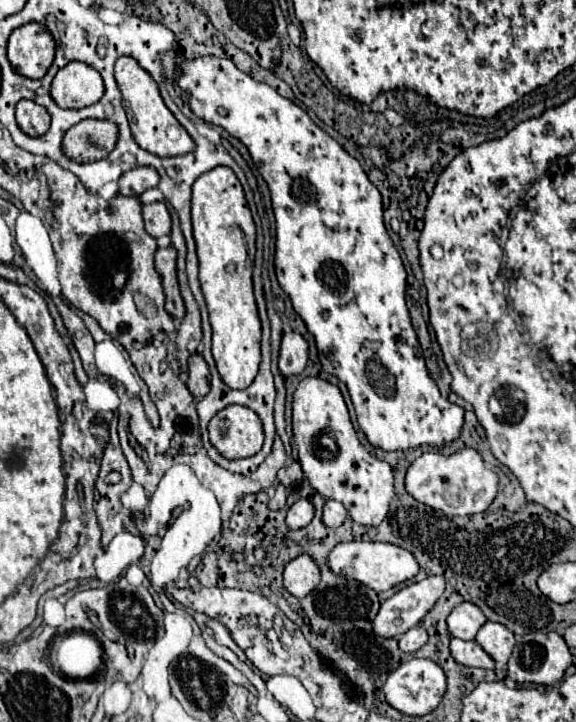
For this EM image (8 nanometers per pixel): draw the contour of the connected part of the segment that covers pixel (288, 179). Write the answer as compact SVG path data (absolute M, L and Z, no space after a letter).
M177 55L175 65L181 71L177 85L189 95L191 111L199 119L223 127L249 149L251 159L259 161L259 173L271 191L277 221L277 281L289 295L307 331L315 337L323 371L347 385L359 429L367 441L383 451L407 451L421 445L441 447L445 441L457 439L463 427L463 409L449 403L429 377L405 303L407 273L383 225L381 195L367 179L359 161L319 129L299 105L281 97L267 83L259 83L239 71L231 59L215 55L185 59Z

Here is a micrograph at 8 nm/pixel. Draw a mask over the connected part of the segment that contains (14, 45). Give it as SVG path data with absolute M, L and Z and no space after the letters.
M27 23L15 29L7 43L11 67L27 79L41 79L55 57L55 41L39 23Z

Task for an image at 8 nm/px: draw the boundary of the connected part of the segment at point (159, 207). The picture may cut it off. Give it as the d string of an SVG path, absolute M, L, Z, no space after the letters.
M165 203L143 205L143 221L145 221L145 231L155 239L171 231L171 217Z

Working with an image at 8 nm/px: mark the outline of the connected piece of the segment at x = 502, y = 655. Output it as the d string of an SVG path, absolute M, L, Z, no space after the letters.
M487 621L479 629L475 641L483 647L485 653L489 653L493 657L495 663L501 663L501 665L507 663L507 659L509 659L509 655L513 651L513 645L515 645L513 633L505 625L491 623L491 621Z

